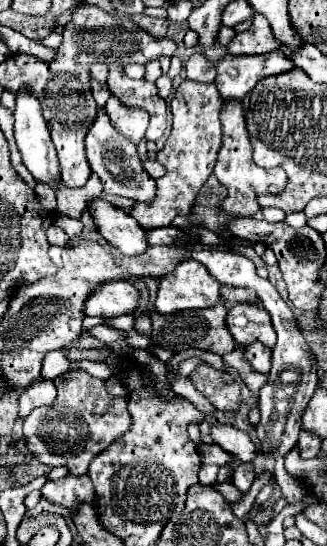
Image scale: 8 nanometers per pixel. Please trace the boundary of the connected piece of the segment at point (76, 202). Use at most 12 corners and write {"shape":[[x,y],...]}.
{"shape":[[92,173],[86,185],[54,185],[56,211],[80,219],[87,203],[102,193],[100,177]]}

